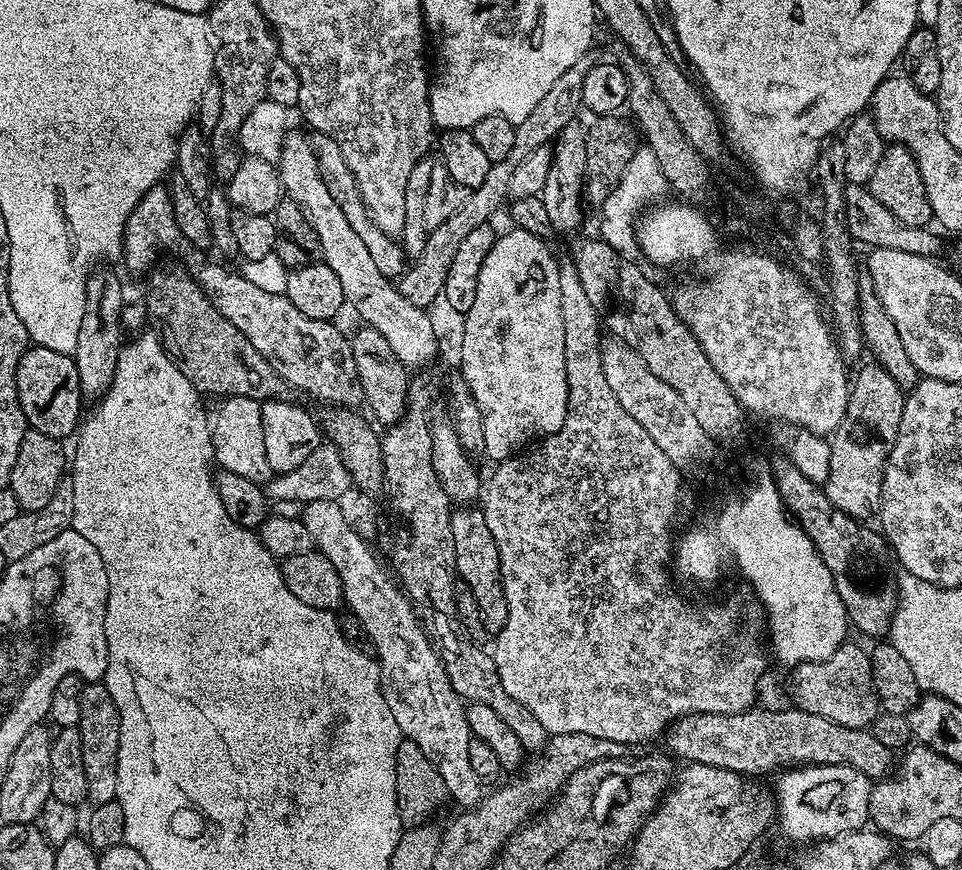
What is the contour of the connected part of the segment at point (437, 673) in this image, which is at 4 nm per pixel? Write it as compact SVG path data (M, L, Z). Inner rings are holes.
M338 500L310 501L303 505L302 510L302 519L306 530L310 530L315 551L330 558L334 570L338 570L338 578L342 578L342 594L347 611L356 616L358 622L362 622L365 637L370 644L372 640L373 646L376 647L374 656L380 666L380 689L386 698L386 706L390 706L390 714L394 714L394 722L398 722L401 737L413 740L422 749L422 754L426 754L426 758L434 762L438 774L442 774L442 782L449 797L453 801L456 799L461 804L461 809L473 808L482 799L482 785L478 774L474 774L474 769L470 767L470 742L474 733L466 722L466 704L451 688L450 678L447 677L447 671L433 641L428 641L427 634L420 629L420 624L416 621L417 609L412 600L405 595L393 573L384 564L385 569L380 565L379 558L372 553L372 548L368 545L371 543L365 537L359 536L354 526L350 526L350 522L346 522Z

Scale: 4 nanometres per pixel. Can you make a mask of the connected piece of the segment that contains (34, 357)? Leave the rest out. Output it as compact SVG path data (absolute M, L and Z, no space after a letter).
M29 346L18 362L16 389L24 419L31 431L50 434L50 438L64 442L68 435L71 437L81 427L82 393L78 382L78 366L69 353Z

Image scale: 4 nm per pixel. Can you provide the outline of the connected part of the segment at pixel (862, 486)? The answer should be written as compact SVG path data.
M867 363L857 376L855 373L848 390L846 414L830 437L830 470L822 485L838 510L863 520L880 507L884 467L898 434L898 422L902 422L906 395L881 364Z

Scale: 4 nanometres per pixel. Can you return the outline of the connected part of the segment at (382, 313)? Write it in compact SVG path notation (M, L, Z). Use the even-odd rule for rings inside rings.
M288 131L284 136L284 149L278 161L280 182L284 185L287 199L298 202L298 206L306 214L310 226L318 234L320 255L342 282L342 294L347 307L353 308L361 316L367 327L378 330L386 342L390 342L390 350L398 354L405 368L420 370L423 364L428 364L436 356L436 328L432 325L429 313L425 309L414 306L414 302L402 298L399 287L389 277L378 270L374 258L366 251L362 238L346 222L346 214L334 202L330 190L326 190L326 182L318 170L318 158L312 149L312 141L306 135Z

